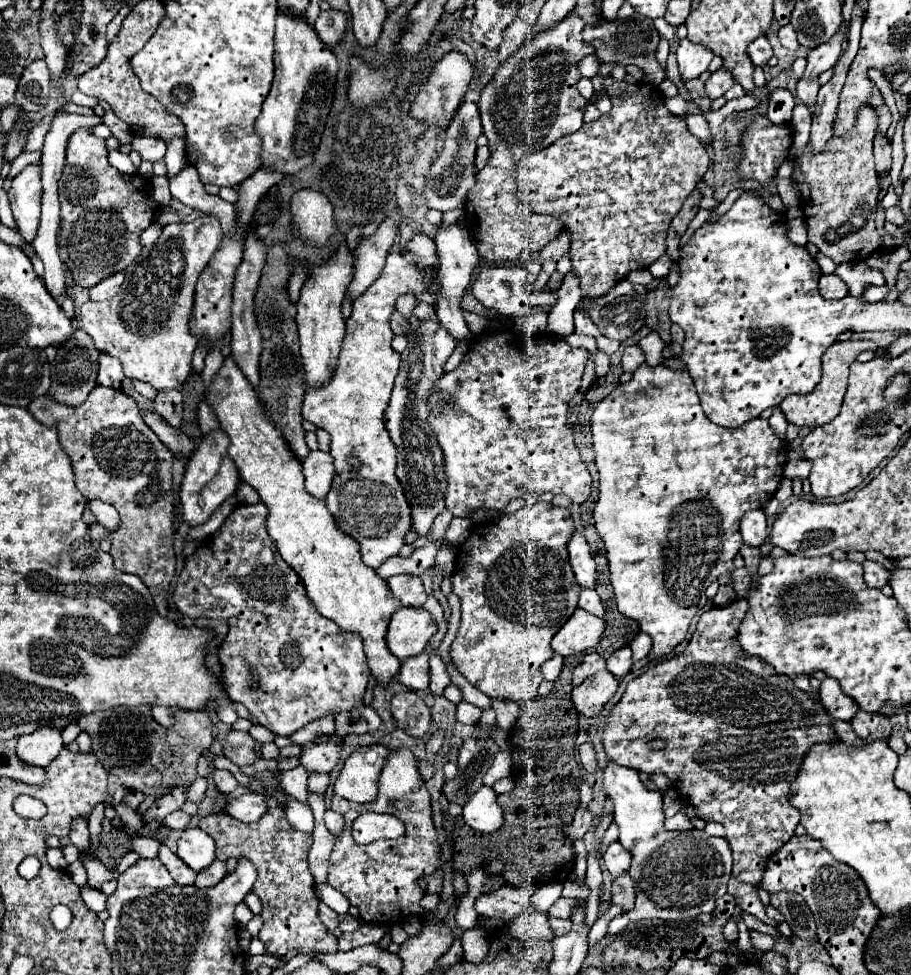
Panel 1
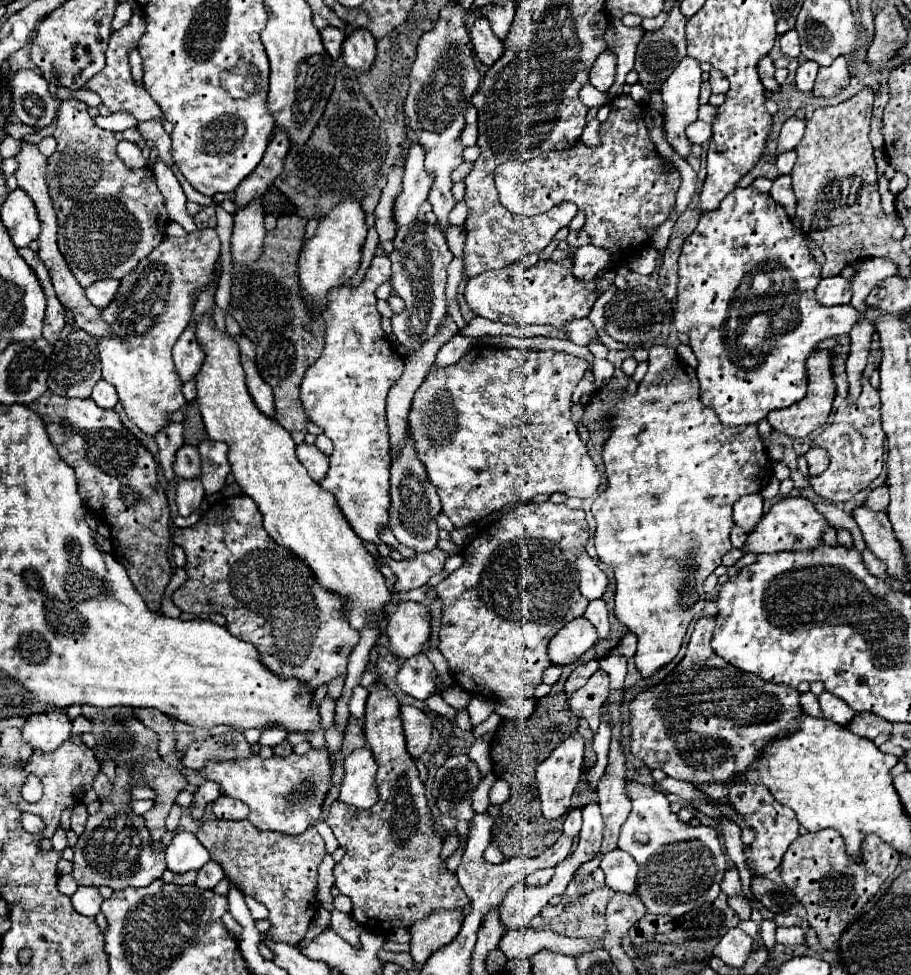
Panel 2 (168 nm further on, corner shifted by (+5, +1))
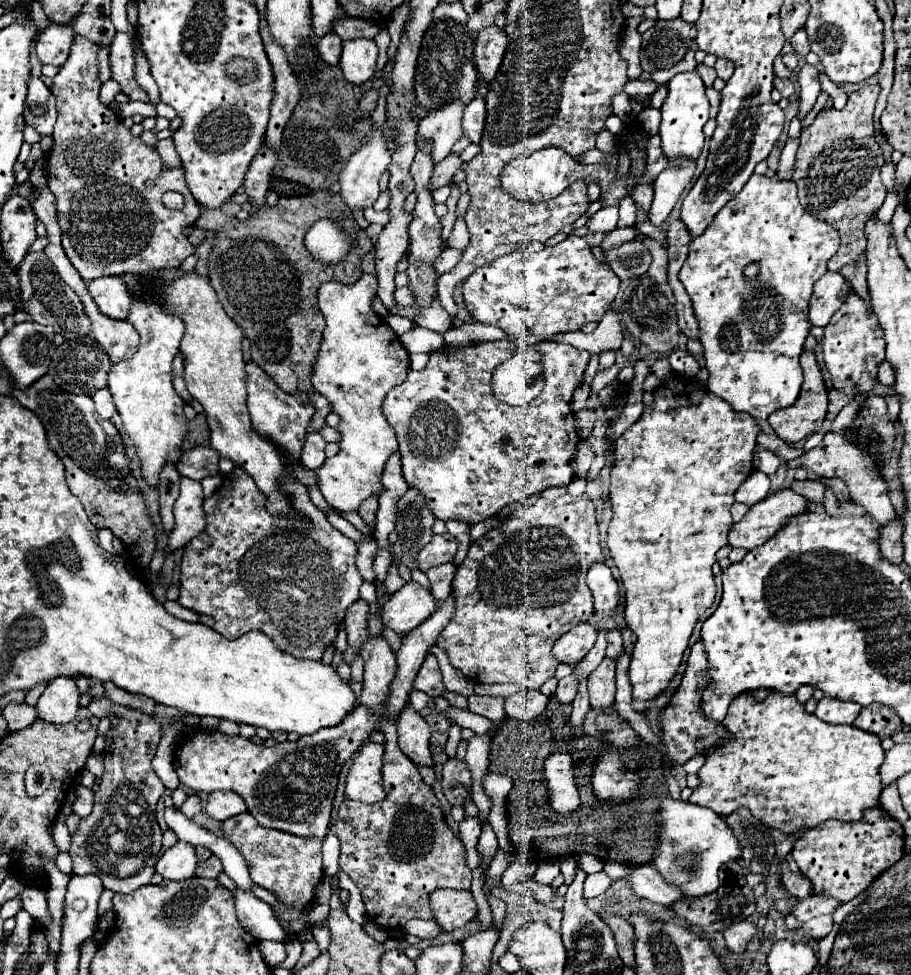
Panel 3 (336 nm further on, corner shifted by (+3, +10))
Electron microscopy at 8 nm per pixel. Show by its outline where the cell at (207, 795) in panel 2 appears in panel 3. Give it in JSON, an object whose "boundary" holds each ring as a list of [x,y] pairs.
{"boundary":[[[190,795],[190,797],[186,799],[186,803],[180,807],[180,811],[182,811],[188,819],[192,819],[194,815],[198,815],[198,813],[202,811],[202,805],[200,805],[198,795]]]}

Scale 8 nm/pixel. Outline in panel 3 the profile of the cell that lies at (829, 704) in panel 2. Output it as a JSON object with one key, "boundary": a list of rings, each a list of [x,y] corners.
{"boundary":[[[822,699],[816,707],[816,717],[826,721],[826,723],[832,723],[832,725],[852,725],[854,719],[858,717],[860,713],[860,705],[856,703],[844,703],[844,701],[838,701],[838,699]]]}

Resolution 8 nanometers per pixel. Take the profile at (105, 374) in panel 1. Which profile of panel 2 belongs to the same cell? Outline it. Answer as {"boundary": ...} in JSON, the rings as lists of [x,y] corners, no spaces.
{"boundary":[[[98,380],[98,384],[92,390],[92,398],[98,406],[106,406],[106,408],[114,408],[118,404],[118,394],[114,390],[114,386],[106,380]]]}

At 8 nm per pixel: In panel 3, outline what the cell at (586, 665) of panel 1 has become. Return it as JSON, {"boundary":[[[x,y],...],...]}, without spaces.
{"boundary":[[[576,673],[560,679],[558,689],[556,689],[556,693],[554,693],[554,699],[556,699],[558,703],[572,703],[574,697],[576,697]]]}

